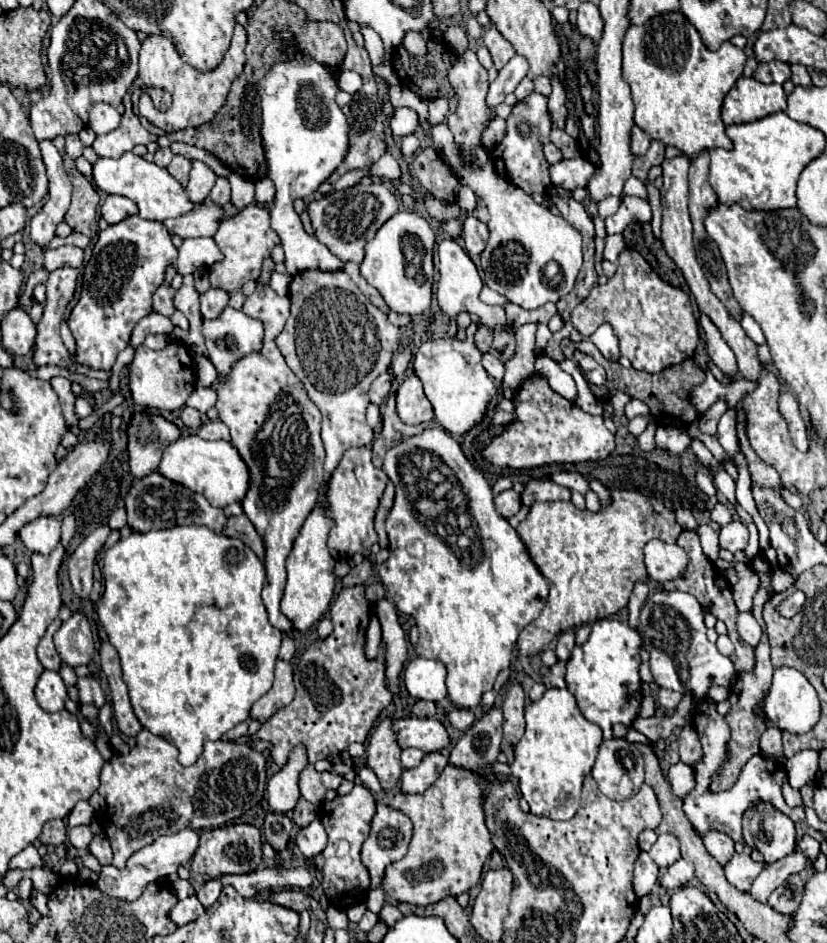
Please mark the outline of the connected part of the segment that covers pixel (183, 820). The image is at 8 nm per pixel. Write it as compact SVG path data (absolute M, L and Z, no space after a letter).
M142 730L136 736L136 746L126 756L114 756L108 760L100 772L98 792L106 798L108 814L104 822L104 834L112 844L116 868L124 868L126 860L140 848L150 846L156 838L164 834L176 834L184 828L218 828L240 818L252 806L256 806L266 790L266 758L262 752L254 750L250 744L234 744L226 740L208 742L202 756L192 766L180 766L176 760L176 748L160 736Z

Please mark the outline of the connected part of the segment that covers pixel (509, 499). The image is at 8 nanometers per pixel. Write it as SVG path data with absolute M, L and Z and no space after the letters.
M504 490L500 492L498 496L494 496L494 504L496 504L496 510L504 516L504 518L510 518L514 516L520 506L522 506L522 500L520 500L520 494L514 492L514 490Z

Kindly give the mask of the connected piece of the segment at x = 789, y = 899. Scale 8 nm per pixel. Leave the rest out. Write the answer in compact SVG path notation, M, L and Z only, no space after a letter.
M798 874L790 876L782 886L778 886L770 898L768 898L768 904L782 912L782 914L794 914L802 902L802 896L804 896L804 882Z

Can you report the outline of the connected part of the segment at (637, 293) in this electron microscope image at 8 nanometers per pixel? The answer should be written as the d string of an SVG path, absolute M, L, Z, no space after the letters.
M634 248L622 250L614 264L616 274L604 286L592 288L590 296L572 310L572 326L588 338L600 324L612 324L620 338L620 354L630 360L632 368L648 374L692 358L698 344L698 322L688 294L664 282Z

